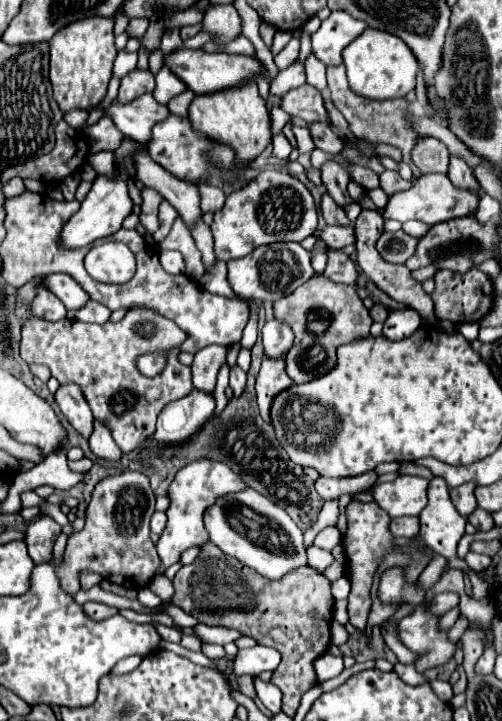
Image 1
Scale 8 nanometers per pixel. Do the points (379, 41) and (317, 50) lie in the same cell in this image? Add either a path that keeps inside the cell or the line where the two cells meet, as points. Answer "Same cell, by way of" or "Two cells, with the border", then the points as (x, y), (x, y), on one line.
Two cells, with the border (343, 64), (342, 52), (344, 48), (356, 40), (369, 27)

